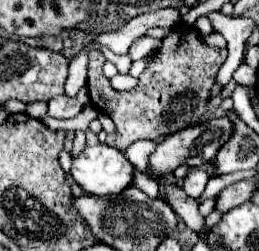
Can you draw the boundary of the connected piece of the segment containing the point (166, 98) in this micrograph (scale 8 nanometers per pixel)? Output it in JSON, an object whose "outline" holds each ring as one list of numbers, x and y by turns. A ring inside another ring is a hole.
{"outline":[[183,25,179,35,179,27,173,27,173,31,161,41,159,49,147,55,147,67,139,77,139,83,131,91,117,91,111,87,111,81,103,75,103,63,105,55,101,51,89,53,89,99,97,107,99,113,105,113,113,119,117,127,117,139,115,147,119,151,125,151,131,143,139,139,151,139,159,141,163,135,171,135,175,131,181,131,185,127,193,127,201,123,201,117,205,111,209,111,209,99,211,89,215,85,215,77,219,67,223,65,227,57,227,49,209,47,203,43,199,33,195,33,195,27],[193,33,193,35,189,35],[193,37,199,37,199,43,193,41],[161,59,175,59,173,61,161,61]]}

